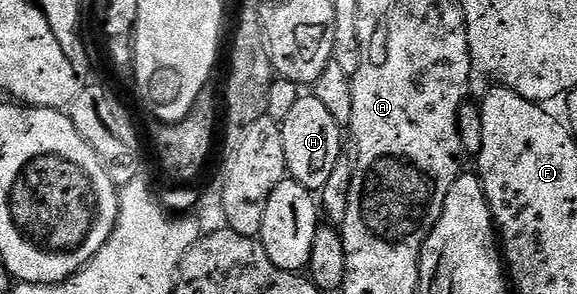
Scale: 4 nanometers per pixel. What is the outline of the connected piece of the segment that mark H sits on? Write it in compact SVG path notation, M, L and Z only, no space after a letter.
M301 95L290 115L280 126L282 147L286 149L287 176L309 191L322 191L329 179L338 172L340 161L340 133L342 126L326 111L315 95Z

